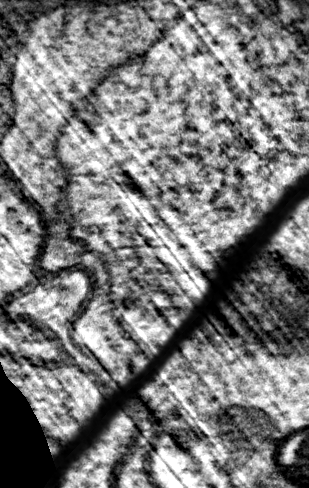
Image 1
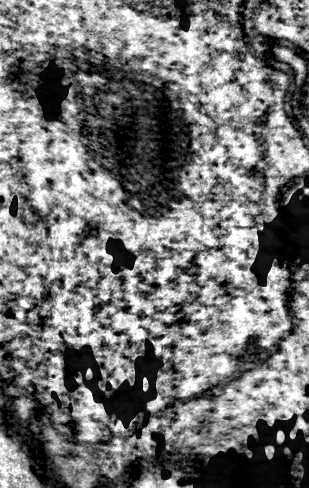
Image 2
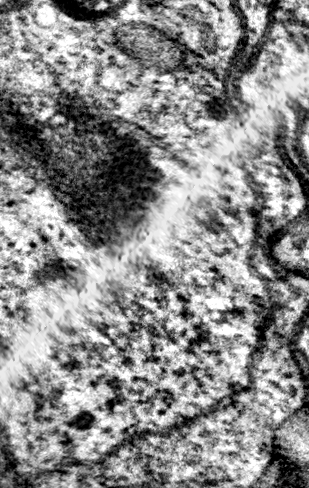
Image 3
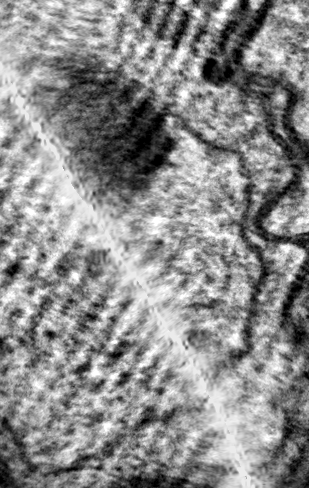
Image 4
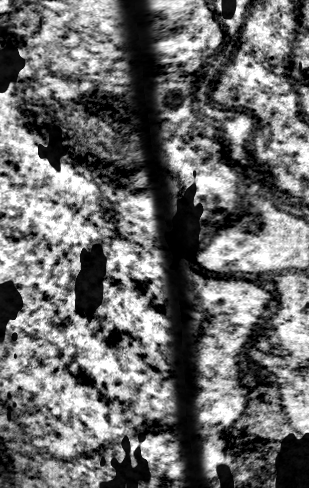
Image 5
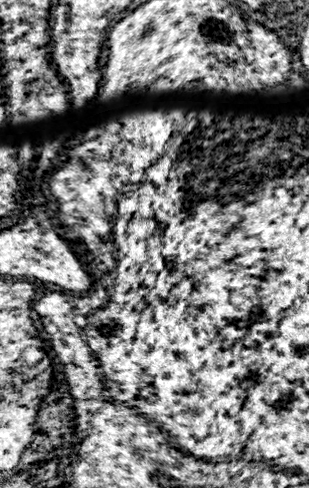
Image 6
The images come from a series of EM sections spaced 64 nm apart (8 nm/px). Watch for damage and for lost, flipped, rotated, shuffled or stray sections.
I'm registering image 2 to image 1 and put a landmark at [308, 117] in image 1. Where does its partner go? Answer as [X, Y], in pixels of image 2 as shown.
[32, 316]

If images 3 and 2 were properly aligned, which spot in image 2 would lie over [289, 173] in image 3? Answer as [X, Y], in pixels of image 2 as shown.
[289, 129]

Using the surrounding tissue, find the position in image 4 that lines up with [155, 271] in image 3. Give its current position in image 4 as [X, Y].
[153, 251]

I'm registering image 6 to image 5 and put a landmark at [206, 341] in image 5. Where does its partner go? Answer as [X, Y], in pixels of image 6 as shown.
[83, 354]

